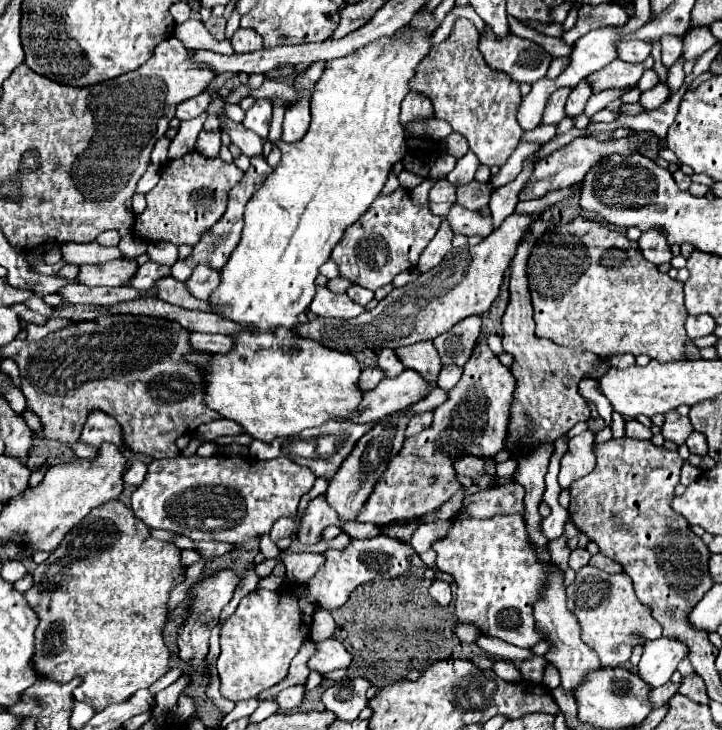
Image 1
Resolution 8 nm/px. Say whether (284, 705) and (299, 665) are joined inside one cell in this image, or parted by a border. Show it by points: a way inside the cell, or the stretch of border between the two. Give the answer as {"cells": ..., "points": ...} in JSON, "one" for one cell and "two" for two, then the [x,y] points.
{"cells":"two","points":[[275,698],[277,697],[277,694],[285,690],[285,688],[290,688],[291,686],[296,685],[304,685]]}

